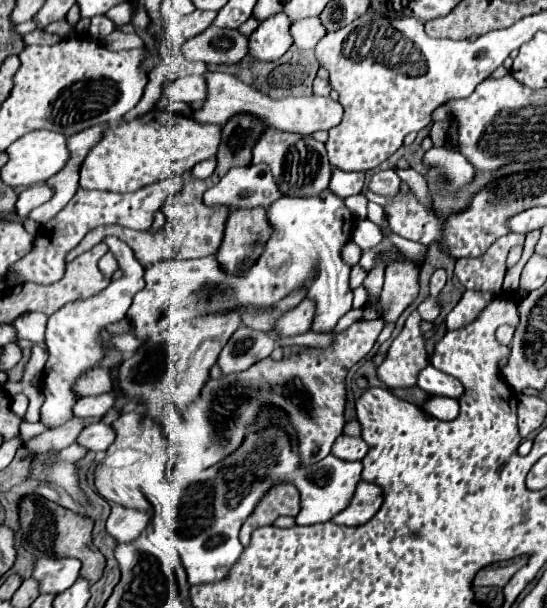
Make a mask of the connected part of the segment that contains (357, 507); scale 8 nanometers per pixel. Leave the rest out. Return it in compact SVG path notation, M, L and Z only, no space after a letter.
M360 481L356 487L356 495L352 497L352 503L332 521L338 525L358 527L362 523L368 523L368 519L376 515L376 511L382 507L382 501L384 501L382 487L368 481Z

